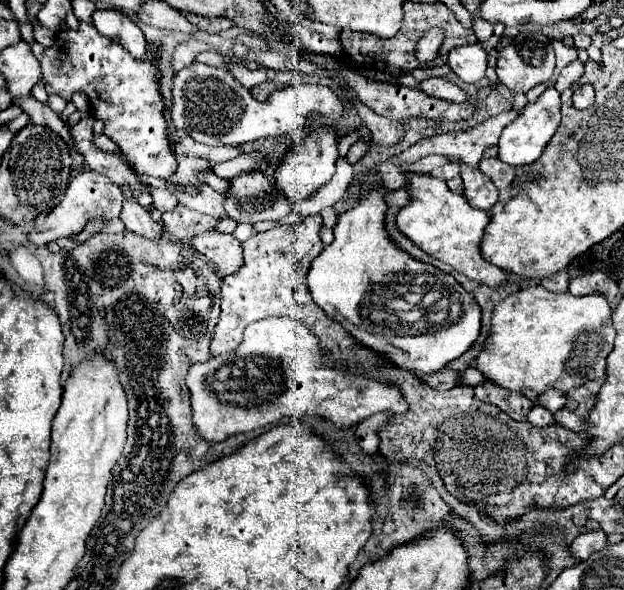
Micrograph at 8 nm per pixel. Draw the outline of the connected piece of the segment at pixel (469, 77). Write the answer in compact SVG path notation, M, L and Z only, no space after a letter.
M476 42L466 48L454 48L448 60L452 72L466 84L478 82L484 78L488 68L488 52Z

